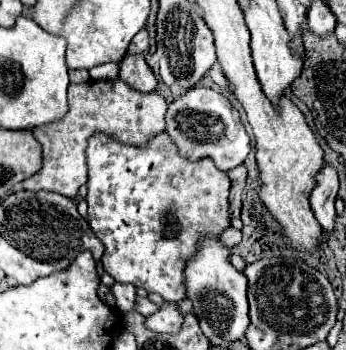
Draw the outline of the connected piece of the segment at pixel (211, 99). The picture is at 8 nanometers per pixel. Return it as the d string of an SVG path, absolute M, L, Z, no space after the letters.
M192 87L180 99L168 105L166 133L170 139L174 139L174 145L184 159L198 161L208 157L220 171L230 171L242 165L250 153L250 137L240 119L240 113L222 93L208 87Z

